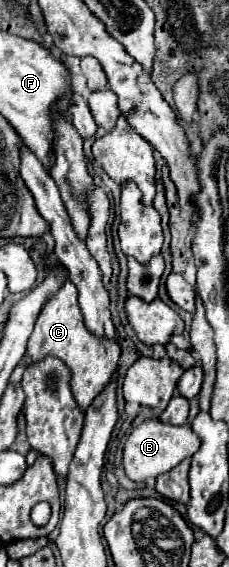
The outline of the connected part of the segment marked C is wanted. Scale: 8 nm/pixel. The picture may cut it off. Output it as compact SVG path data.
M67 280L63 288L51 296L51 300L43 306L33 334L29 336L27 350L25 350L25 368L41 362L47 356L55 356L65 362L65 366L71 370L71 392L77 402L77 406L85 412L95 396L99 396L105 386L111 382L111 376L117 368L117 354L121 354L117 342L107 342L107 340L95 340L89 336L87 328L83 328L83 318L77 306L77 288Z

